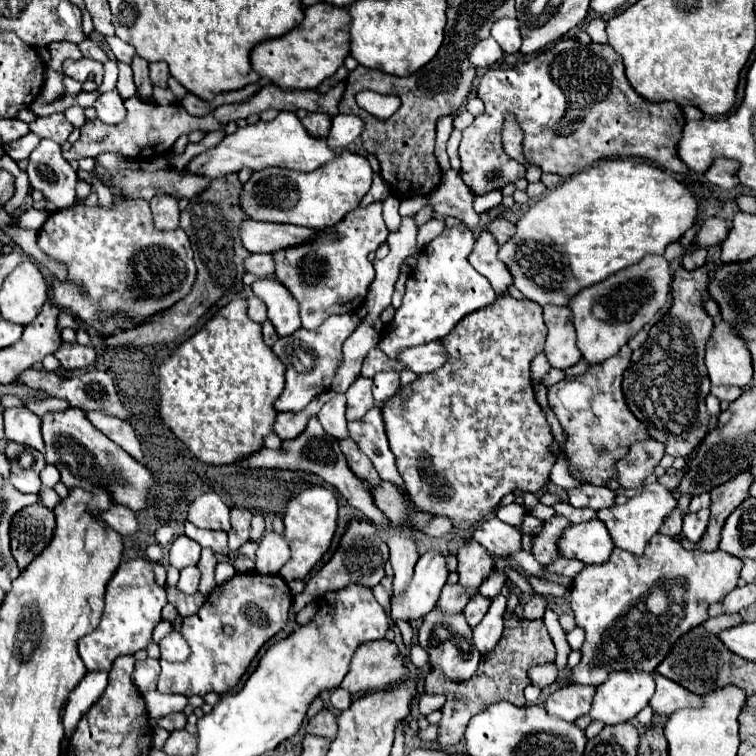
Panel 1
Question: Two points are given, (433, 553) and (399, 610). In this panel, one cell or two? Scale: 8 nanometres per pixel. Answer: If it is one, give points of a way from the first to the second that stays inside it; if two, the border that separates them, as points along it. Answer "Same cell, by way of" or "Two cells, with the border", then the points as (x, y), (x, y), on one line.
Same cell, by way of (425, 561)

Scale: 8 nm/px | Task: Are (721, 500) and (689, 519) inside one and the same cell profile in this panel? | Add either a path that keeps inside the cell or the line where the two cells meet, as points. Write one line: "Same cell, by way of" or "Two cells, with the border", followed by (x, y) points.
Two cells, with the border (686, 539), (694, 544), (702, 540), (708, 529), (709, 509)

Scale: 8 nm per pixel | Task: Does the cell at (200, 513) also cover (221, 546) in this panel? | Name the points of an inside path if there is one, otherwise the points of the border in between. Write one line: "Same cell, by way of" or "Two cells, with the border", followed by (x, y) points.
Two cells, with the border (186, 518), (190, 522), (192, 522), (192, 524), (195, 524), (200, 528), (221, 530), (227, 533)

